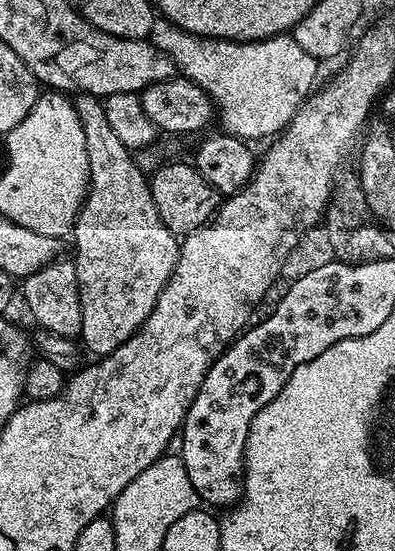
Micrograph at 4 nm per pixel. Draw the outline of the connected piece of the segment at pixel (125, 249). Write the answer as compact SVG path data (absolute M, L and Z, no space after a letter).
M98 95L74 96L75 112L81 121L81 129L85 129L85 149L89 153L89 177L91 182L87 189L87 197L83 200L83 208L75 218L73 240L75 239L75 255L73 262L77 269L77 285L81 297L81 343L92 356L102 357L113 353L117 345L125 345L137 329L153 313L153 305L157 305L157 297L161 297L161 289L169 281L173 269L177 265L180 240L159 219L157 205L153 205L153 193L148 176L143 175L136 156L115 134L105 117L103 99Z

